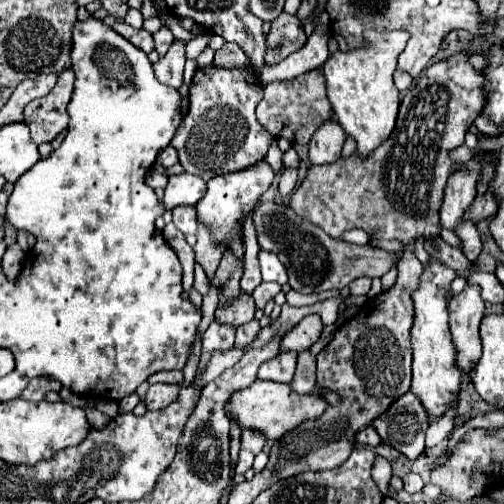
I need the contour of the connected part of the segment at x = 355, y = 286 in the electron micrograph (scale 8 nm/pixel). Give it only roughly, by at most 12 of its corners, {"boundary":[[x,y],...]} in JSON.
{"boundary":[[357,278],[349,284],[353,296],[371,290],[371,278]]}

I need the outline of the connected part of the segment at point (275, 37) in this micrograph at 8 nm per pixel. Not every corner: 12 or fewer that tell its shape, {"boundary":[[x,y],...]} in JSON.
{"boundary":[[283,12],[271,22],[267,64],[303,48],[301,20]]}

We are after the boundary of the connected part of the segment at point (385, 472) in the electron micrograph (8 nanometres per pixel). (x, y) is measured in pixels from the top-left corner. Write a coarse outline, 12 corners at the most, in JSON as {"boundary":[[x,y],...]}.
{"boundary":[[377,454],[373,480],[387,496],[391,462]]}

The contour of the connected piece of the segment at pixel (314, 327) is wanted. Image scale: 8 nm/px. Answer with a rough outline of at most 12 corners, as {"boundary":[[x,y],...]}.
{"boundary":[[317,314],[303,318],[285,334],[279,352],[309,350],[321,336]]}

